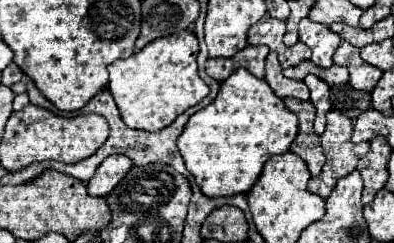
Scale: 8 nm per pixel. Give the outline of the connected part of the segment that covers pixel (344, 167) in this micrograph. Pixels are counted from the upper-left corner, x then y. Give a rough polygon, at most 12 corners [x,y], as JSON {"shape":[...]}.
{"shape":[[327,113],[321,147],[327,161],[307,189],[327,199],[369,142],[351,143],[351,119]]}

